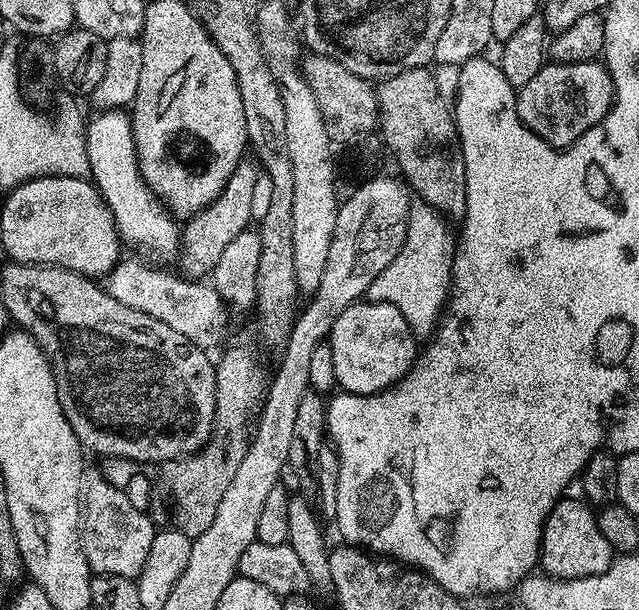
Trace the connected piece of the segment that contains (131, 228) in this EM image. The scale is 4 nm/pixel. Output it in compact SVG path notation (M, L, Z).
M104 109L96 114L100 115L87 120L84 137L90 161L90 179L114 217L121 244L125 248L137 247L141 251L139 254L148 261L175 260L182 246L182 231L168 208L148 188L138 169L129 112L124 109Z

